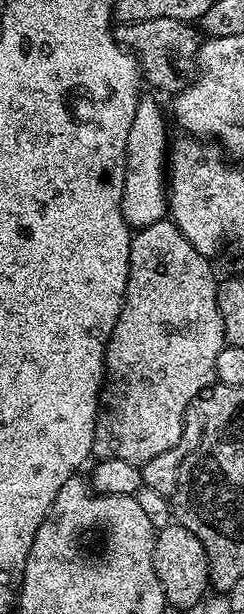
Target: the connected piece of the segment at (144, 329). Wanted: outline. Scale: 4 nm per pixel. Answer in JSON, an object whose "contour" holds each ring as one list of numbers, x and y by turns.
{"contour":[[169,218,156,221,152,225,141,228,130,241,130,272,128,273,128,285,124,305,120,309,120,317,110,334,110,340,106,346,106,366,104,368,104,382,102,394,98,405,98,420,96,421,96,433,94,434,94,449,92,452,95,460,115,459,116,461,128,461,129,463,144,464,152,461,152,457,160,457,160,453,168,453,180,441,180,433,184,425,186,411,195,402,198,394,215,386,216,383,216,357,220,357,220,349,227,346,224,337,224,321,220,317,218,308,218,284,214,279,214,271,210,268,211,260,198,252,180,233,180,229]]}

